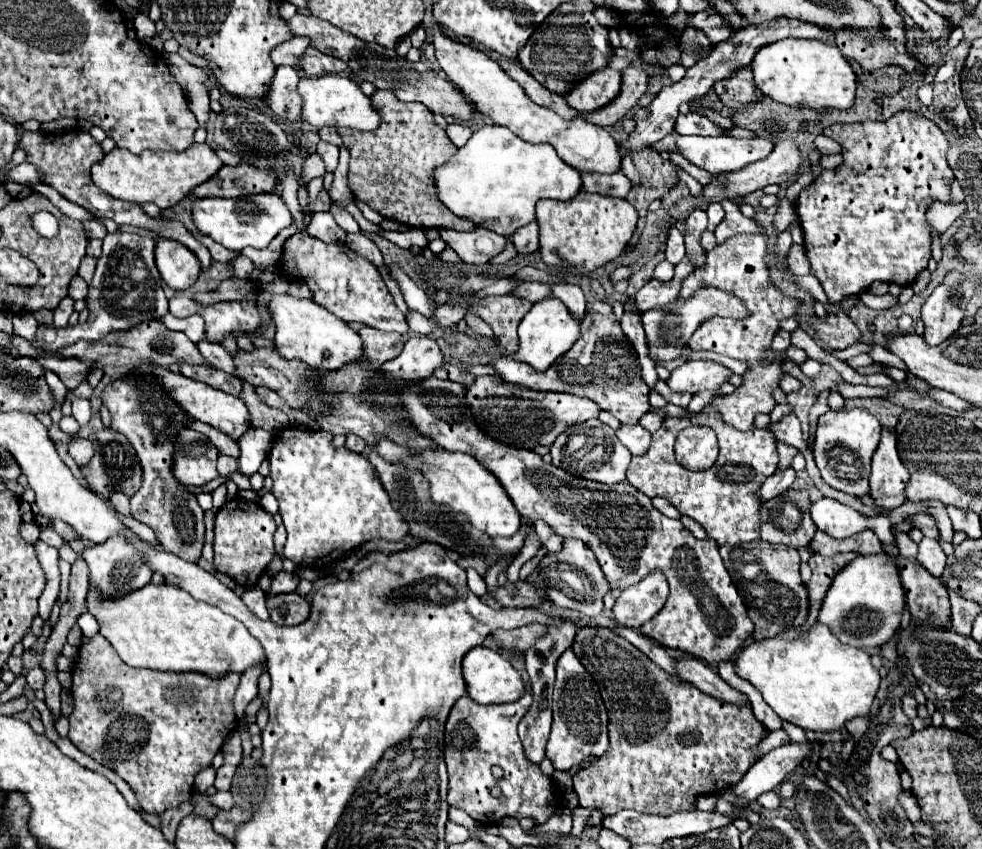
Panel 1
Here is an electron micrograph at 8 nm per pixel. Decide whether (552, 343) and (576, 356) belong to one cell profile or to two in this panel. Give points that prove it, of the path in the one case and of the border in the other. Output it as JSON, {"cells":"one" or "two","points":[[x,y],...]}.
{"cells":"two","points":[[512,355],[517,361],[533,367],[535,371],[547,371],[559,357],[564,356],[571,349],[579,338],[580,320]]}

